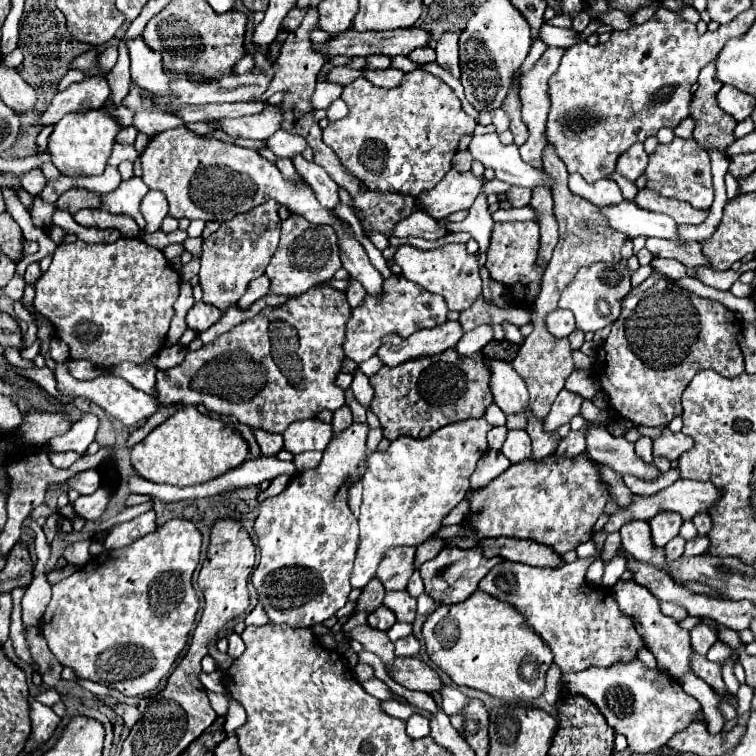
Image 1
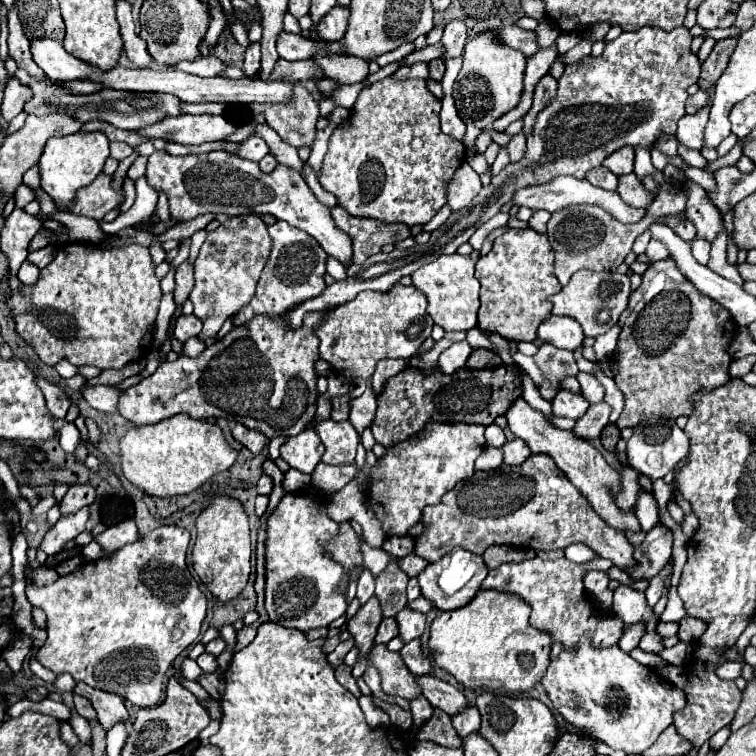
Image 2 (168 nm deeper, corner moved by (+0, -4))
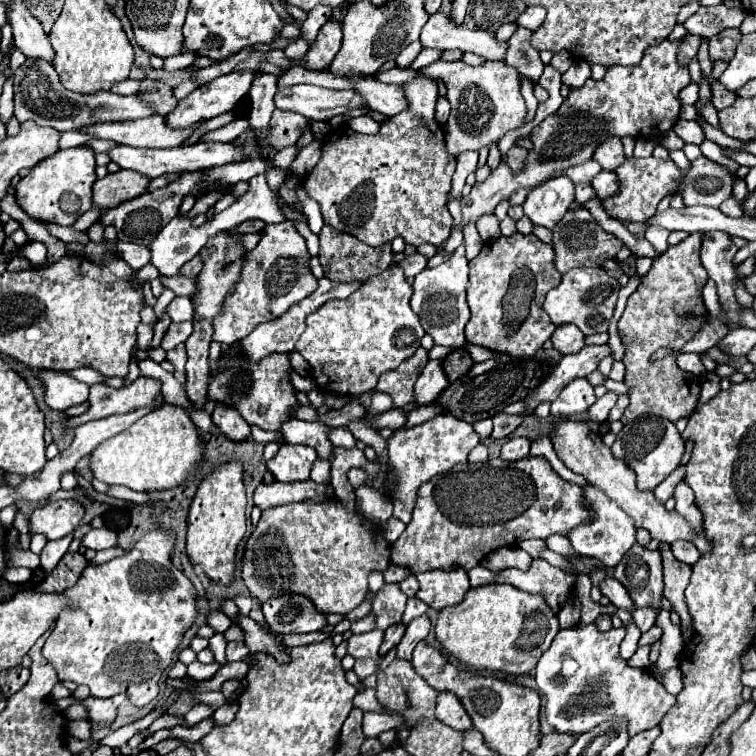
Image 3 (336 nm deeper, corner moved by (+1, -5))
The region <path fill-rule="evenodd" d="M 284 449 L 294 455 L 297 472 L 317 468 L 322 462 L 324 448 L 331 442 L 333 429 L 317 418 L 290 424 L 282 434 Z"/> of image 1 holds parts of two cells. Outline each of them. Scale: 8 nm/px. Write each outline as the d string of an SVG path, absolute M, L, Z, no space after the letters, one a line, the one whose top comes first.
M317 418L299 420L290 424L282 434L284 449L300 454L309 450L322 450L331 442L333 429Z
M309 450L309 452L301 452L300 454L295 454L292 462L297 467L297 472L304 472L312 468L317 468L322 462L323 451Z

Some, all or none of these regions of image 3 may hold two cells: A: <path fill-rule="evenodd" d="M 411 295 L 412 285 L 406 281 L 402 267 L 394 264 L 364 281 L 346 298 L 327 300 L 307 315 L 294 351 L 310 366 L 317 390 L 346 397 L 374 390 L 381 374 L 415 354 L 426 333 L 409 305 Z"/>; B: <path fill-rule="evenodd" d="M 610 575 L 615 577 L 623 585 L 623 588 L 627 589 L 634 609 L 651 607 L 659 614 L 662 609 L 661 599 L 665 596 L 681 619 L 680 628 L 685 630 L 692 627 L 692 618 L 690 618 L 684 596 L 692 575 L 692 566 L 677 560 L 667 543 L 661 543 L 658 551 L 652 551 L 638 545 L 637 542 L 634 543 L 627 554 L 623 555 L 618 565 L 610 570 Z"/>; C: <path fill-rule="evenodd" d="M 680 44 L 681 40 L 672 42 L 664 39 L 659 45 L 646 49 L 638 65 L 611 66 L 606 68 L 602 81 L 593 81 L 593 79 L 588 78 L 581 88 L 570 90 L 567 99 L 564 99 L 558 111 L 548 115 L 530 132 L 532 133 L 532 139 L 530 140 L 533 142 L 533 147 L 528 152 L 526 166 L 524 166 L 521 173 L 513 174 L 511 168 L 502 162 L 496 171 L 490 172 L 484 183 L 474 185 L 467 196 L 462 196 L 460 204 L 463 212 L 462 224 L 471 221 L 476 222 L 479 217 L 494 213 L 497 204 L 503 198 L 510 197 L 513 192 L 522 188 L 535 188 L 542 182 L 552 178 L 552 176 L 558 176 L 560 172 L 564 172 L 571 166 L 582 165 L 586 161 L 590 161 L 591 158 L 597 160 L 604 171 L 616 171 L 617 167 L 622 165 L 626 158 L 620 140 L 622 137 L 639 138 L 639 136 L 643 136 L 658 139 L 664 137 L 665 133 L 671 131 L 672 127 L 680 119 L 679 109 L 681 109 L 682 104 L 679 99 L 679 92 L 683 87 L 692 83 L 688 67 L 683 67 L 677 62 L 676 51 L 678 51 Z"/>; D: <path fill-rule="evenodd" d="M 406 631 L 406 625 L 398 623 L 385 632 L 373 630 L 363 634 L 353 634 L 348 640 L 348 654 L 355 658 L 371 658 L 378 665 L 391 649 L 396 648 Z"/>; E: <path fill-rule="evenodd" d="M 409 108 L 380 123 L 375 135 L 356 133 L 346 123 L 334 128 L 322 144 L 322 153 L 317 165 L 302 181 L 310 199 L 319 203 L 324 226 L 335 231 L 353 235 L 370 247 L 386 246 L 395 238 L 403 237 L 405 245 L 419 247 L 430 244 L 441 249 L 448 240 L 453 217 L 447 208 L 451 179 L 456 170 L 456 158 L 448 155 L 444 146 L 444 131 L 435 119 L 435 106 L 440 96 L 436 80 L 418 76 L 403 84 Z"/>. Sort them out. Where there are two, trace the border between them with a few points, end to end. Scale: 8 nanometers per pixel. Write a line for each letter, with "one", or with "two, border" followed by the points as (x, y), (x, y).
A: one
B: two, border (659, 550), (662, 573), (664, 595)
C: two, border (619, 138), (611, 135), (605, 138), (594, 149), (593, 157)
D: two, border (384, 632), (377, 654), (381, 658)
E: one

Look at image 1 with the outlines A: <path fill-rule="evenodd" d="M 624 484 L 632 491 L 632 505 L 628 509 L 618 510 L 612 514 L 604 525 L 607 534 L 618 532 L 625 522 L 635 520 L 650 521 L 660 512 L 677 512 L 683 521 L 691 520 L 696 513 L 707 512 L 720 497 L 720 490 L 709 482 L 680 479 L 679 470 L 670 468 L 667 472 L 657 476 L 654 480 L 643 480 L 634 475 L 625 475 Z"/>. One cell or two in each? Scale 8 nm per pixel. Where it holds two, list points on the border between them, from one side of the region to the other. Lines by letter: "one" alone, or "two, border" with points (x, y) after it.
A: two, border (679, 479), (675, 479), (669, 485), (651, 495), (633, 495)

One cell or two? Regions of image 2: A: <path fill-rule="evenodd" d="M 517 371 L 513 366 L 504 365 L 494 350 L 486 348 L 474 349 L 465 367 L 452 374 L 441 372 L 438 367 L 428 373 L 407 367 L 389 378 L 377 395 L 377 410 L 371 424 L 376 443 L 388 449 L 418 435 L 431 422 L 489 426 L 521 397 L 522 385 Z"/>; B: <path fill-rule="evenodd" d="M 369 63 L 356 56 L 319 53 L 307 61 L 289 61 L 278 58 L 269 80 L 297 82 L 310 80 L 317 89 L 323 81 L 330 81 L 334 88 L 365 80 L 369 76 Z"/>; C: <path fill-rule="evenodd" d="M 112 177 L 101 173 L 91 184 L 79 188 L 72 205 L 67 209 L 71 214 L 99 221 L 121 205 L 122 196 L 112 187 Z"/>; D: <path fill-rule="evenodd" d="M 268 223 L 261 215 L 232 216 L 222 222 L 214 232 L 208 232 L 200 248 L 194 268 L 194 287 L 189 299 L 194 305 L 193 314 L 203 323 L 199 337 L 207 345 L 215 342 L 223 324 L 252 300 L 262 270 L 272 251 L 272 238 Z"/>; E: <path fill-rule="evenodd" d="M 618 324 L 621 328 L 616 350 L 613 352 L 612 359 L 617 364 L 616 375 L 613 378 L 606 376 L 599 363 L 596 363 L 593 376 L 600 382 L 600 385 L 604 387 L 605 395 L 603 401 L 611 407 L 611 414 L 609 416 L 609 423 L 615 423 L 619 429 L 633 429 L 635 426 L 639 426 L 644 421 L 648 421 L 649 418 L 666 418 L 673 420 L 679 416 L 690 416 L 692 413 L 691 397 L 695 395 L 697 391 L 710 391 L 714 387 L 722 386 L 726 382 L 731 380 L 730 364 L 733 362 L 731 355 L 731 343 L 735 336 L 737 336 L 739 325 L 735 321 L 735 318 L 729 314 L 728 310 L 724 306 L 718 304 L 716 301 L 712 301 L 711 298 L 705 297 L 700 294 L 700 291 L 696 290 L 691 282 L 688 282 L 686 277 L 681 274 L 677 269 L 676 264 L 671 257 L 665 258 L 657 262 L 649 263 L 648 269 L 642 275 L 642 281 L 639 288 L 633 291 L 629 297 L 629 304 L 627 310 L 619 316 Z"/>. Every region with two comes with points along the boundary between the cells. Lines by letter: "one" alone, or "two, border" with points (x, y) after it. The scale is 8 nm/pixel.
A: two, border (502, 364), (489, 368), (465, 367)
B: two, border (312, 59), (326, 74), (335, 78), (341, 84)
C: one
D: one
E: two, border (613, 378), (615, 386), (623, 397), (622, 411), (615, 422)

